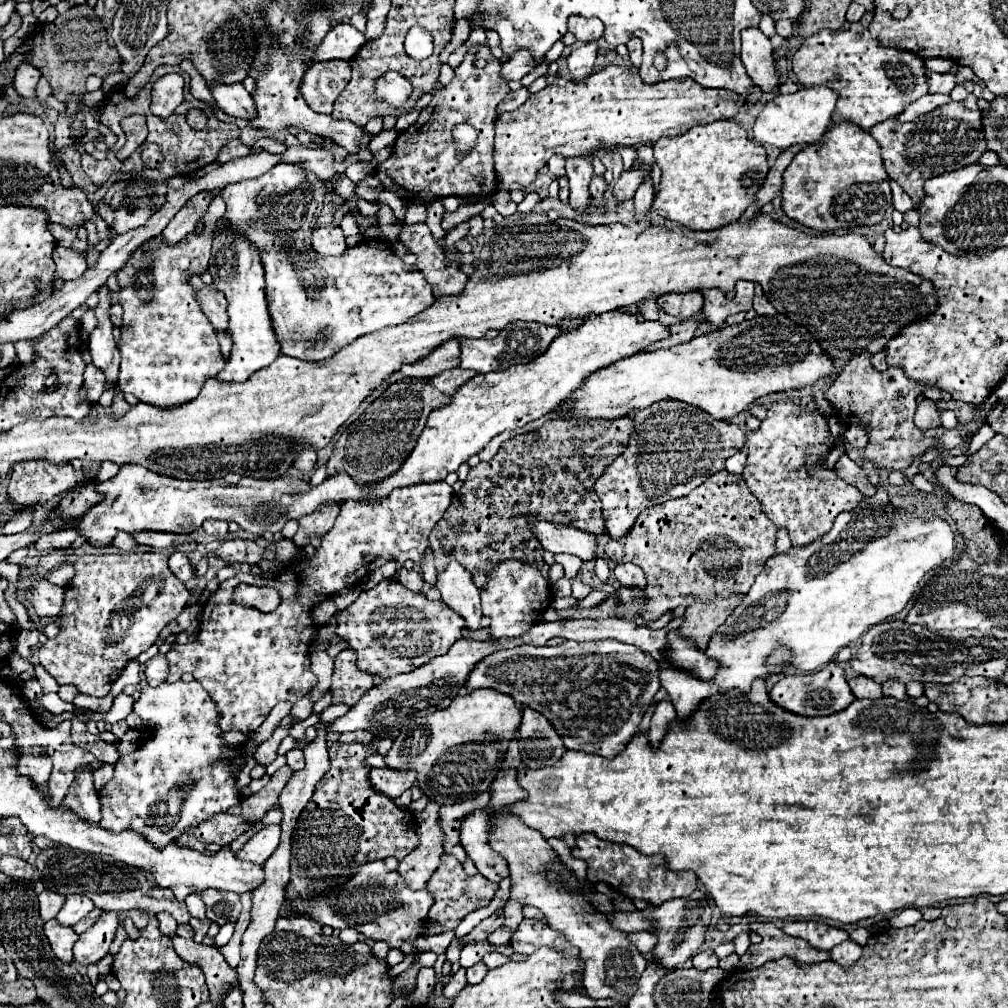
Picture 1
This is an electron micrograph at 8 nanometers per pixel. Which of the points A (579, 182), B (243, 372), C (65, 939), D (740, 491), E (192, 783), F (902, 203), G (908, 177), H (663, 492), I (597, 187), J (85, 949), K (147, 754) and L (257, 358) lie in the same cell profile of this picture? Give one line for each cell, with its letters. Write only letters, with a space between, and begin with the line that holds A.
A
B L
C
D
E K
F
G
H
I
J

